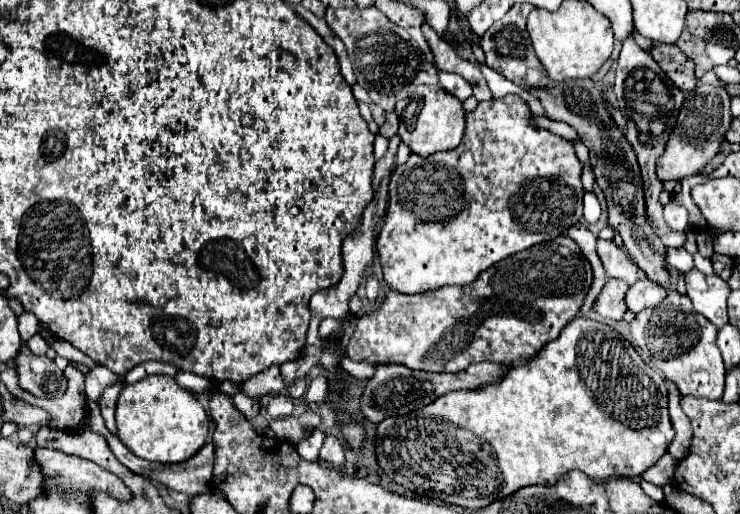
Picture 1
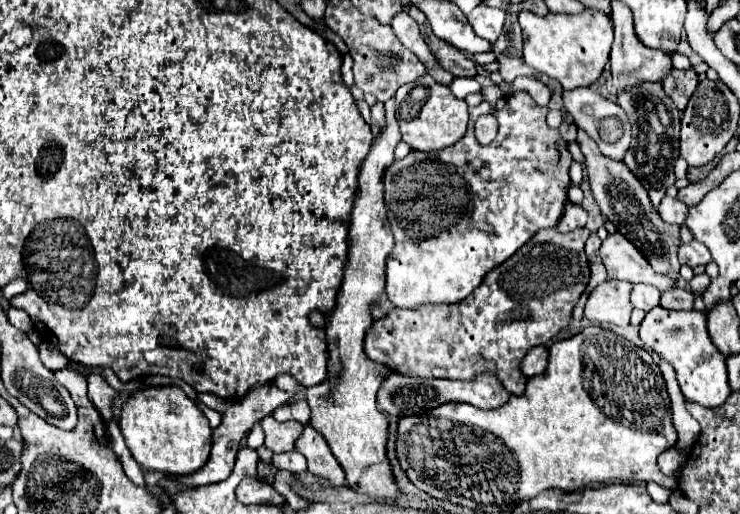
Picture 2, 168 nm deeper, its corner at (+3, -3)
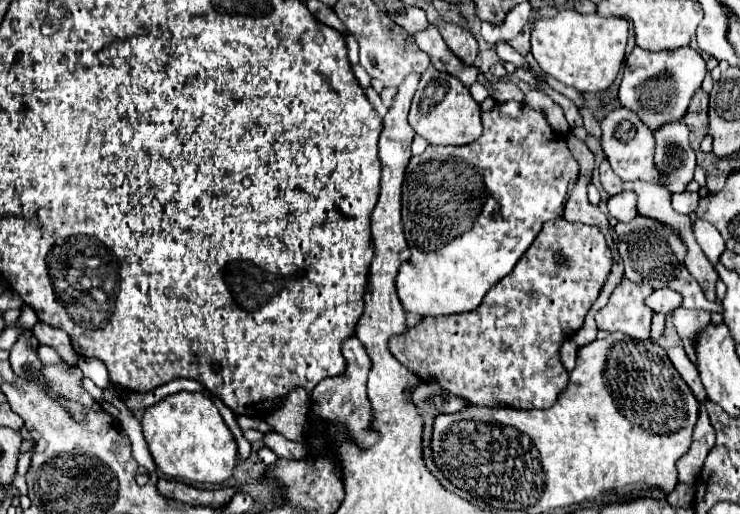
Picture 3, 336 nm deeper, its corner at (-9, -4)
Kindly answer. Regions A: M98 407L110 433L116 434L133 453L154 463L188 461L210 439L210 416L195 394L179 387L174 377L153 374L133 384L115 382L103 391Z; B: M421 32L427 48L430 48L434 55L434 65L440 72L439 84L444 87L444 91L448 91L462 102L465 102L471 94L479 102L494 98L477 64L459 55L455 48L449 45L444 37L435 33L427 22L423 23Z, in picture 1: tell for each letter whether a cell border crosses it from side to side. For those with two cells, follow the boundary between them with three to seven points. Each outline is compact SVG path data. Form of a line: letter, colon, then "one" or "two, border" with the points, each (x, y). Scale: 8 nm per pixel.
A: two, border (123, 384), (117, 397), (114, 412), (116, 434)
B: two, border (440, 72), (451, 71), (460, 74), (471, 84), (472, 93)

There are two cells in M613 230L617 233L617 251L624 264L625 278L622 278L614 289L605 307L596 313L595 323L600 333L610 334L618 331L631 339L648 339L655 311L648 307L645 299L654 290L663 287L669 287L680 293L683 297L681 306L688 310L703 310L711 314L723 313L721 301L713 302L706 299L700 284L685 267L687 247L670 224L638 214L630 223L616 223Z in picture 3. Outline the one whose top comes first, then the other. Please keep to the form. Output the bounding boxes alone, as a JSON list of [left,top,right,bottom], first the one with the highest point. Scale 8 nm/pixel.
[[613,214,723,314],[595,278,655,339]]

